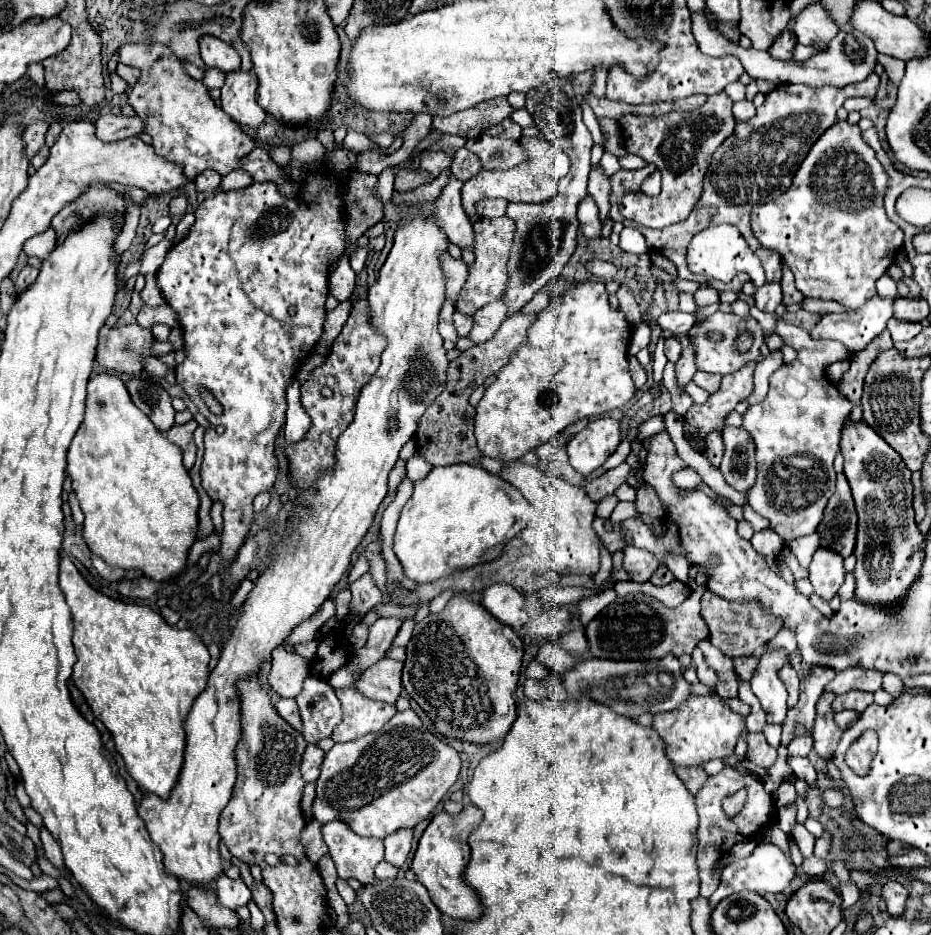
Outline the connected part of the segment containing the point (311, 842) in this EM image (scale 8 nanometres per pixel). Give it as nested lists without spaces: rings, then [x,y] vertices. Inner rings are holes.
[[[309,821],[301,831],[301,845],[305,847],[305,855],[311,863],[317,863],[321,855],[327,853],[327,845],[323,843],[319,831],[321,831],[321,823],[317,821]]]

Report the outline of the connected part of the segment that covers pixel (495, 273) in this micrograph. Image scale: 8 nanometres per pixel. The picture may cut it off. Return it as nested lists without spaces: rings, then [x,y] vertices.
[[[507,217],[499,219],[479,219],[473,223],[473,253],[475,253],[475,263],[469,265],[469,279],[463,285],[461,295],[457,297],[455,309],[465,315],[473,315],[479,307],[485,307],[491,301],[497,301],[501,293],[505,291],[507,285],[507,255],[511,249],[511,239],[513,239],[515,223],[511,223]]]

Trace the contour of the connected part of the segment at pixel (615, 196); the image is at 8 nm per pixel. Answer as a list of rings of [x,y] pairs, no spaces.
[[[645,165],[641,169],[635,169],[635,171],[625,171],[625,169],[619,169],[613,177],[611,177],[611,219],[613,221],[621,221],[623,225],[627,225],[627,219],[621,217],[619,213],[619,203],[621,203],[621,197],[629,191],[639,191],[641,183],[645,177],[649,177],[653,173],[653,165]]]

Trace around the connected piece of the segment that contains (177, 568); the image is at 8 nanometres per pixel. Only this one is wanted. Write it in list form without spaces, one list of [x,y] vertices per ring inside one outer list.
[[[101,373],[89,379],[85,403],[83,423],[67,453],[73,489],[91,491],[77,493],[85,515],[85,543],[107,565],[139,569],[153,581],[179,577],[187,569],[187,555],[199,531],[199,495],[181,463],[179,447],[171,445],[131,403],[127,387],[117,375]]]

